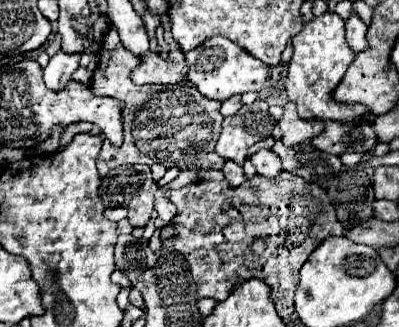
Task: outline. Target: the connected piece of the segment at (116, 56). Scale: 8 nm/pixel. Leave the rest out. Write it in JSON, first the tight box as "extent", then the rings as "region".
{"extent":[91,27,225,177],"region":[[[113,27],[107,31],[101,53],[99,67],[91,81],[91,91],[101,97],[113,97],[127,103],[123,111],[123,127],[125,127],[125,143],[121,147],[113,147],[109,141],[103,141],[101,153],[97,157],[97,171],[105,177],[111,169],[123,163],[143,163],[153,165],[161,163],[167,169],[223,169],[225,159],[215,153],[215,145],[221,133],[223,115],[219,113],[221,103],[215,99],[203,97],[193,87],[177,87],[177,85],[145,85],[139,87],[131,81],[131,71],[141,63],[141,57],[125,51],[121,47],[117,31]]]}

